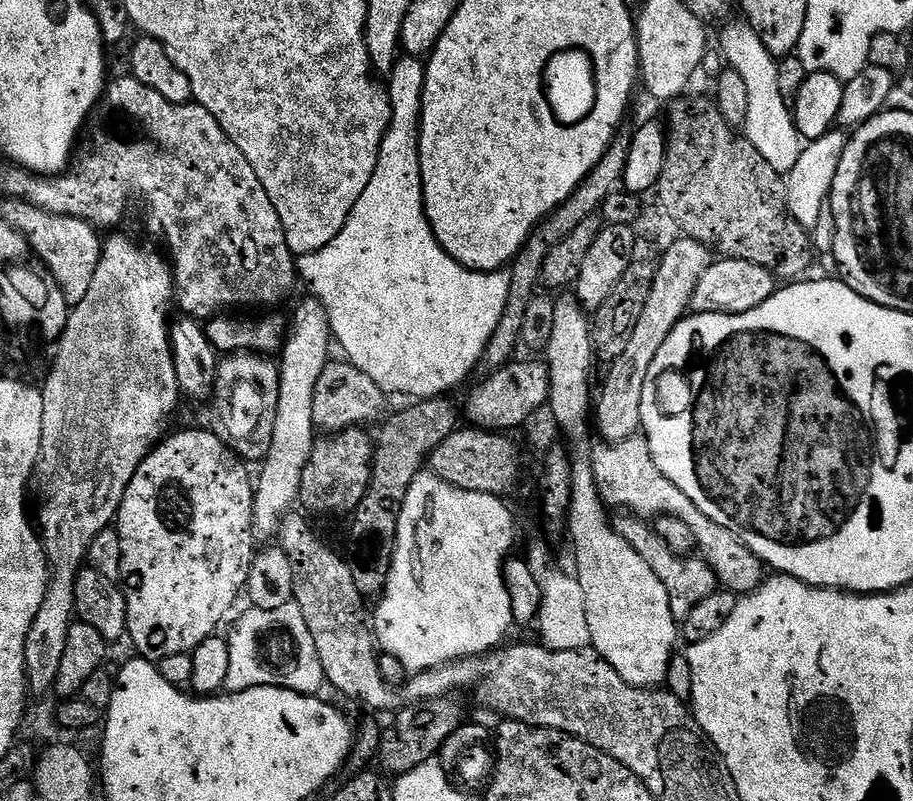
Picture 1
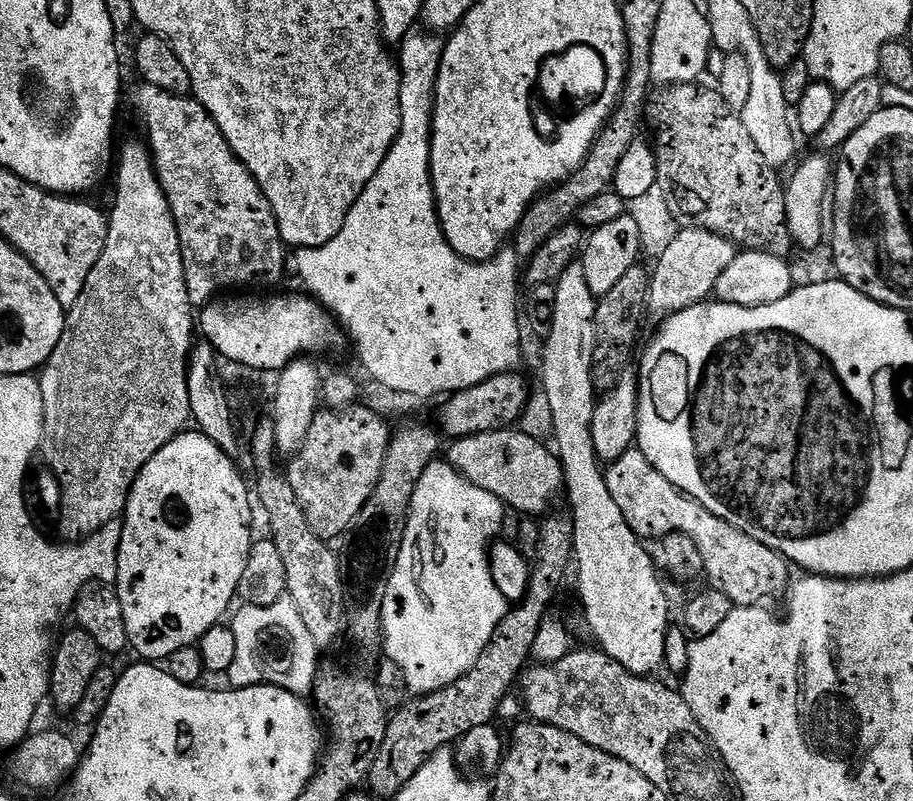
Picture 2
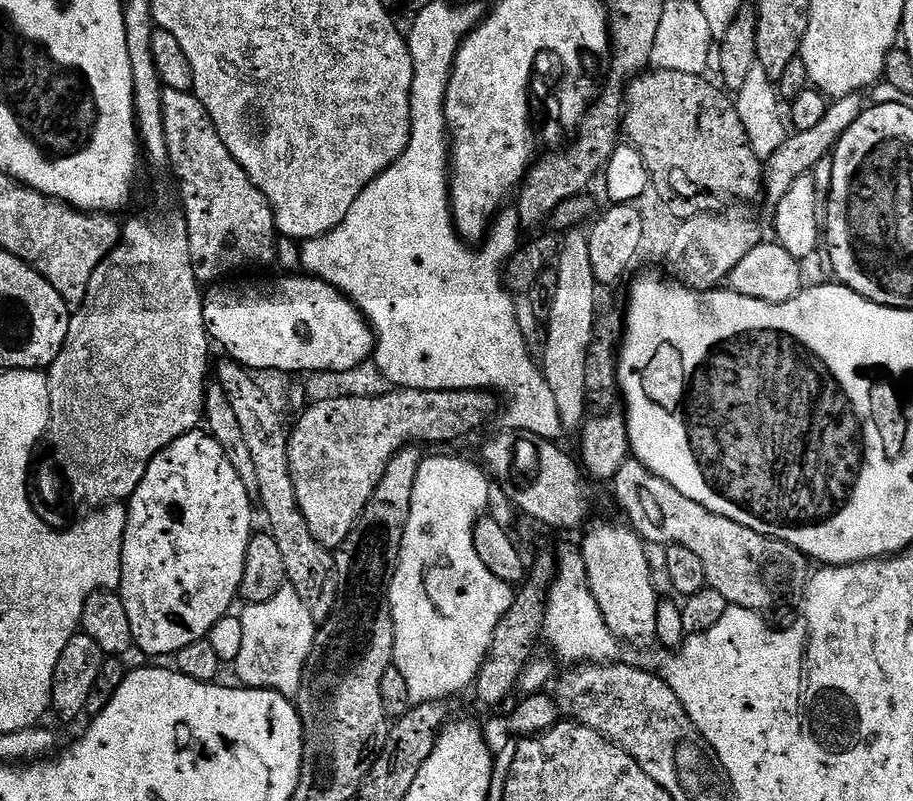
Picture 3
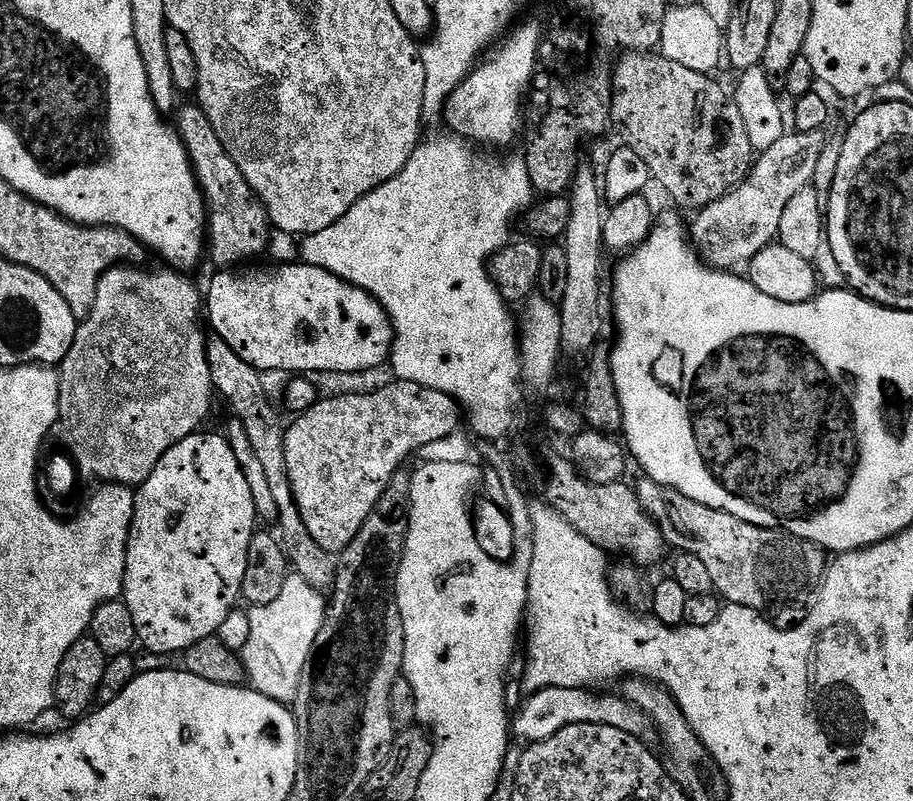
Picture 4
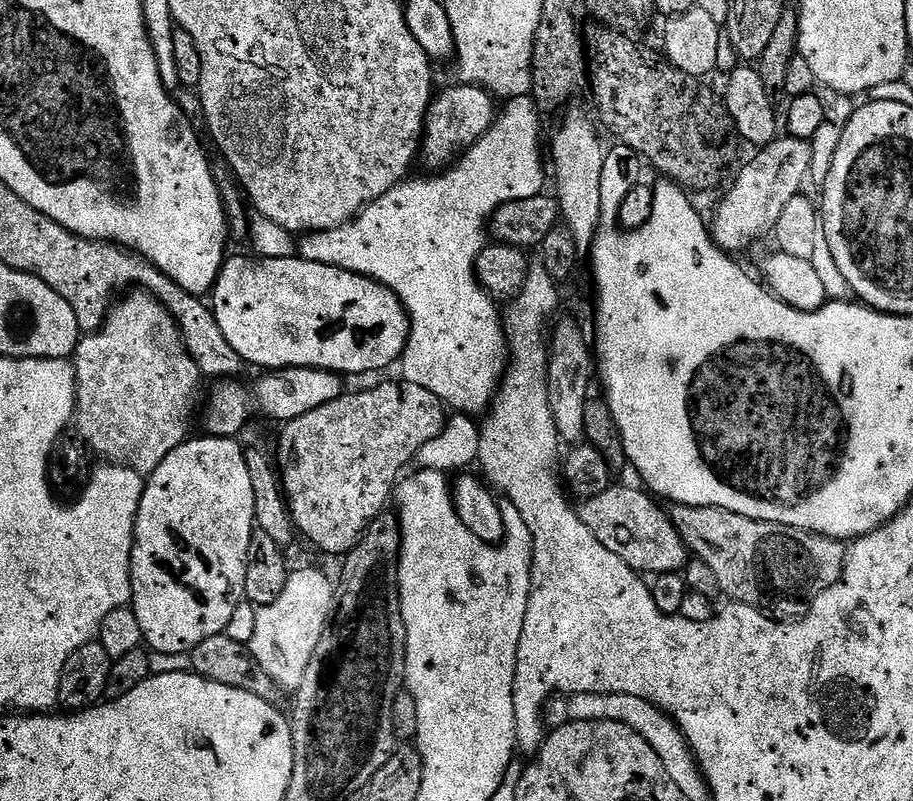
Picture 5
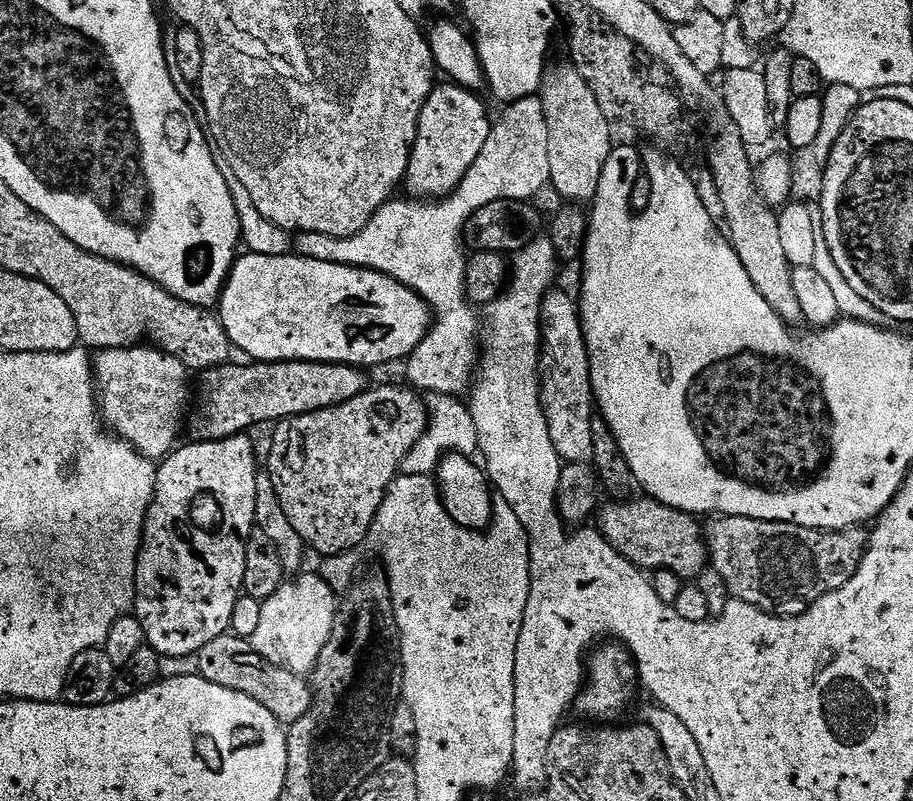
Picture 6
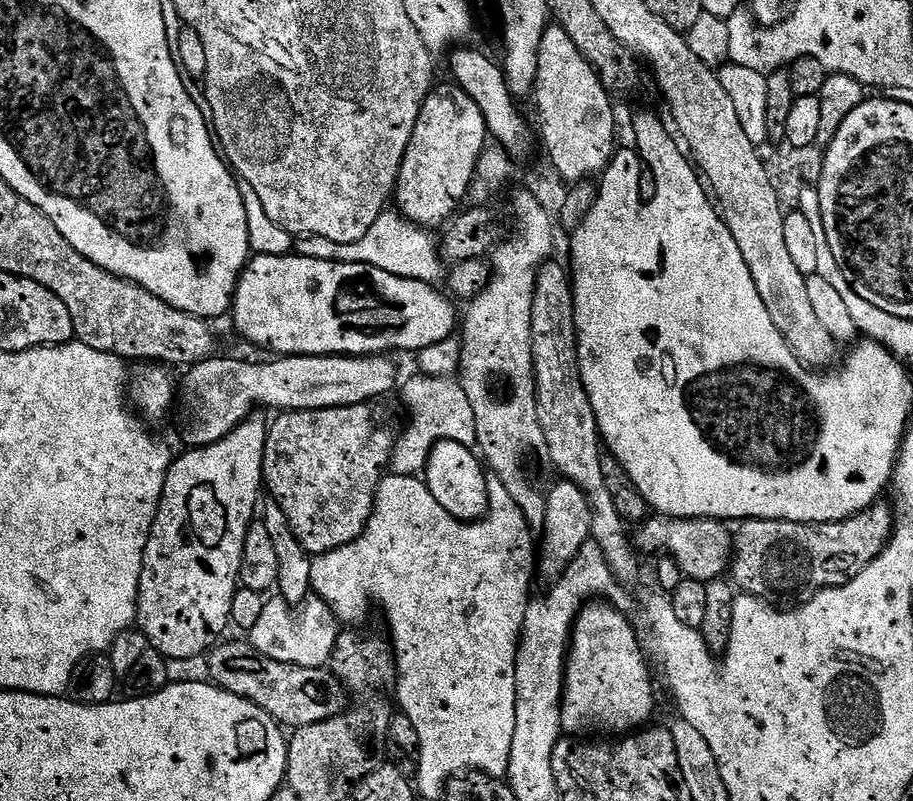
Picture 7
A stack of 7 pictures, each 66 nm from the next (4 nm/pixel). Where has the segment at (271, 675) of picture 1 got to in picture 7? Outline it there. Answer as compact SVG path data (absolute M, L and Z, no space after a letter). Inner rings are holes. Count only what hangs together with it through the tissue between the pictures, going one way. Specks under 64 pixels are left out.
M316 598L311 604L312 612L300 612L285 600L269 599L250 634L251 645L262 655L277 659L280 663L293 663L294 666L302 667L325 667L331 661L332 651L336 648L336 639L340 637L342 628L332 608L326 606L326 602Z

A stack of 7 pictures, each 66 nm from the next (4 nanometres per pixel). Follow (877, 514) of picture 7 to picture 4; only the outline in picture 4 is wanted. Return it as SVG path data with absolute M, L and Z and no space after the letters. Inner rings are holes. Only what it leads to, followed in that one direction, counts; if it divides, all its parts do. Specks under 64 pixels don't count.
M647 478L641 481L641 484L635 485L634 488L636 497L640 500L644 511L660 527L665 545L672 547L673 544L673 549L694 554L694 558L703 562L710 574L713 589L728 604L757 610L768 610L764 608L772 608L775 604L792 604L799 596L806 595L808 591L811 593L823 580L830 560L824 549L819 548L814 542L798 538L794 534L782 531L781 528L763 528L754 526L750 522L742 522L742 518L734 518L734 514L726 514L710 506L702 506L686 498L678 490L667 488Z

